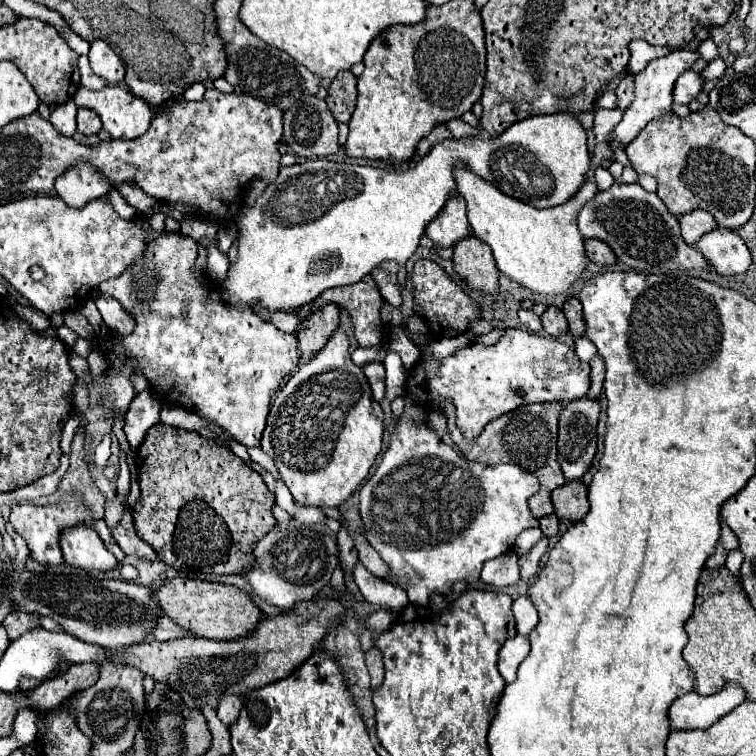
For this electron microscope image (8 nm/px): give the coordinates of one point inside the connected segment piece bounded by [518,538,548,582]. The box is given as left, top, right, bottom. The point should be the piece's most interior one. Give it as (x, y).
(529, 563)

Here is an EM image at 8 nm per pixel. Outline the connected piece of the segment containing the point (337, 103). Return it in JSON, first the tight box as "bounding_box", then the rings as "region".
{"bounding_box":[326,70,356,116],"region":[[[350,70],[338,72],[328,88],[326,102],[334,116],[352,116],[356,108],[356,76]]]}

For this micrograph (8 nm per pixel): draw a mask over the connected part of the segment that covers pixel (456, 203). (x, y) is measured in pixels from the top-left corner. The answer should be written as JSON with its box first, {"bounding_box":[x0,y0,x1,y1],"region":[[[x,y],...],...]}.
{"bounding_box":[426,196,472,248],"region":[[[450,196],[446,208],[442,208],[442,212],[430,222],[430,228],[426,228],[426,236],[430,236],[430,240],[440,248],[454,246],[470,234],[472,230],[466,218],[466,204],[460,196]]]}

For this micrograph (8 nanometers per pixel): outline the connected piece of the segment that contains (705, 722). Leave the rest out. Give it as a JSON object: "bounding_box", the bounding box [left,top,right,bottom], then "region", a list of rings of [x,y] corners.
{"bounding_box":[670,682,746,730],"region":[[[730,682],[720,692],[710,696],[700,696],[698,692],[688,692],[674,700],[670,706],[672,730],[694,730],[712,726],[716,720],[732,712],[738,704],[746,700],[744,690]]]}

